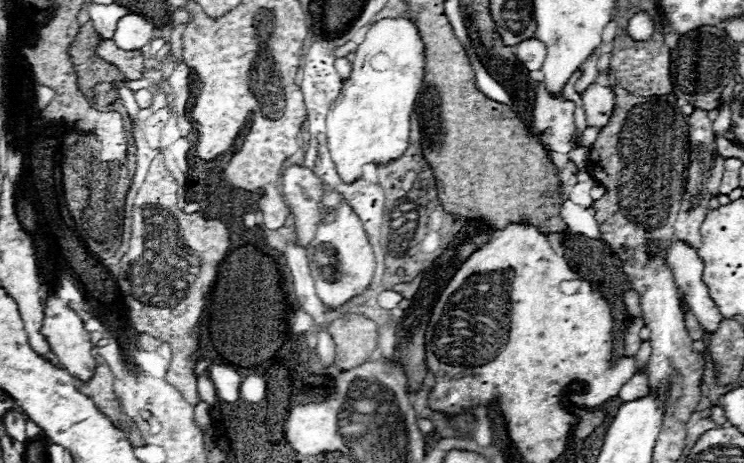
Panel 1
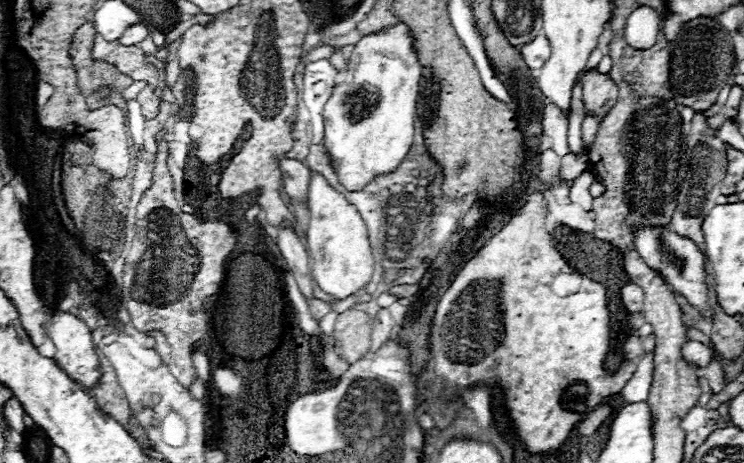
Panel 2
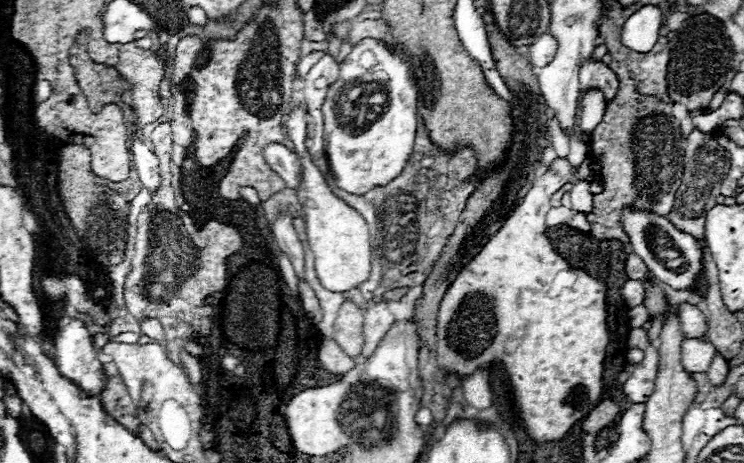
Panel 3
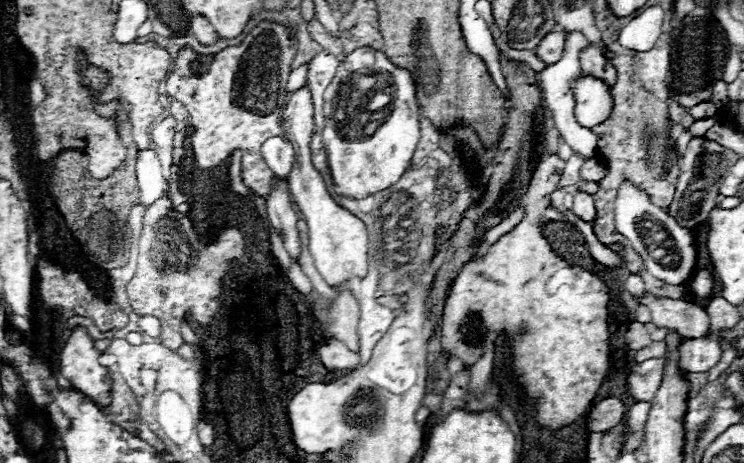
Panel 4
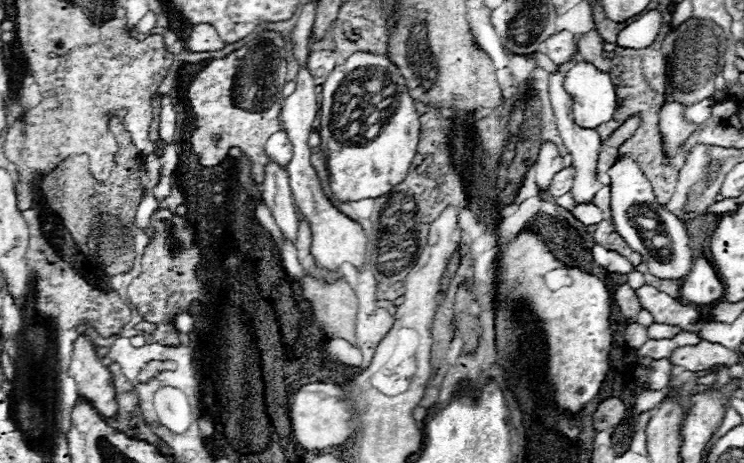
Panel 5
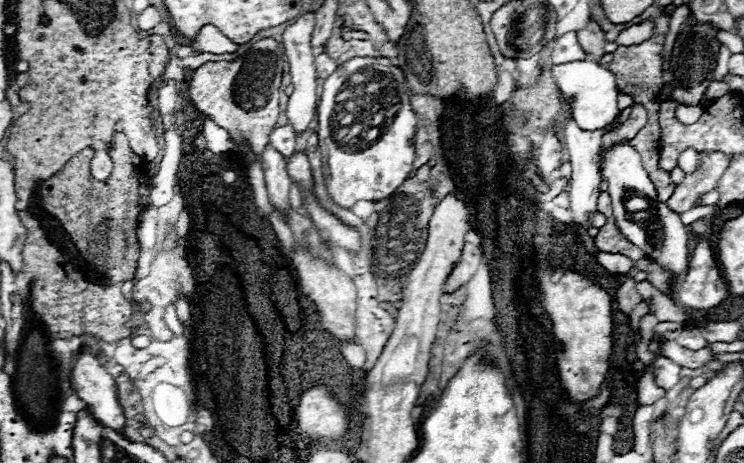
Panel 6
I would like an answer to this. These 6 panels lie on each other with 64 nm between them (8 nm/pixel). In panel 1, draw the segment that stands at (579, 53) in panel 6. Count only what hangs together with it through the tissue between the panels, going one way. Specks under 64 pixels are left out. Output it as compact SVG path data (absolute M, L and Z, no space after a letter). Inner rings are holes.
M528 38L528 40L512 46L512 52L514 52L516 58L532 72L532 70L542 68L548 50L546 50L544 42L540 42L538 38Z

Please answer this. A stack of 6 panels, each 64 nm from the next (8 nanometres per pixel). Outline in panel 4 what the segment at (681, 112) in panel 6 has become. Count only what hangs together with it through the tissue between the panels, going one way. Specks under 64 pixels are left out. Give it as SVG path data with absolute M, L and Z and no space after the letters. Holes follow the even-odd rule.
M708 100L708 102L700 102L700 104L696 104L696 106L690 108L690 116L692 116L694 120L712 118L714 114L716 114L716 104L714 104L712 100Z

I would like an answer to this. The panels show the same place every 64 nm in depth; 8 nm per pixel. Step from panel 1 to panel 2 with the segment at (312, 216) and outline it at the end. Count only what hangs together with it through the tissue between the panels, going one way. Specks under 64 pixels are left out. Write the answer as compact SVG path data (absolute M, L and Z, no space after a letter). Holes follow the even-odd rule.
M280 156L278 160L280 172L282 172L282 182L284 182L284 194L292 196L298 202L306 202L306 192L308 192L308 182L310 182L310 170L306 164Z

